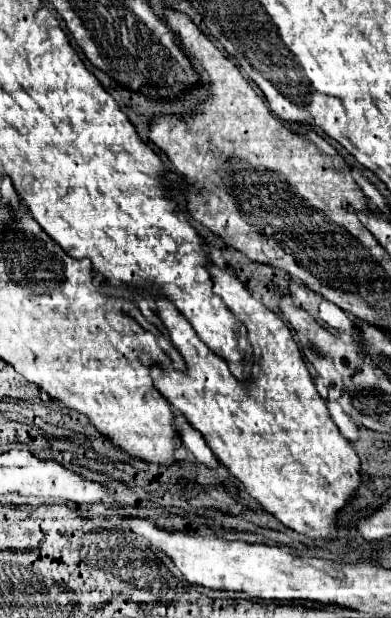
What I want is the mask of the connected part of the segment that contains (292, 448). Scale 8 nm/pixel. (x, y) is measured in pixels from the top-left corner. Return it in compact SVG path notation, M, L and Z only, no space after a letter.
M209 261L207 273L213 279L213 293L219 295L225 301L227 309L247 327L247 339L253 345L253 369L249 373L249 379L237 379L231 373L229 363L213 353L197 337L195 329L175 307L175 303L161 293L153 293L163 329L185 359L185 371L151 365L153 383L157 385L159 393L165 395L165 399L175 409L179 409L185 419L205 437L219 463L223 463L233 473L233 477L237 477L245 485L249 495L255 497L269 513L273 513L283 525L305 533L309 539L331 539L335 529L335 513L351 499L359 485L359 457L333 423L321 395L313 385L293 333L283 323L283 319L269 311L261 301L253 299L251 291L237 277L233 267L219 267Z

